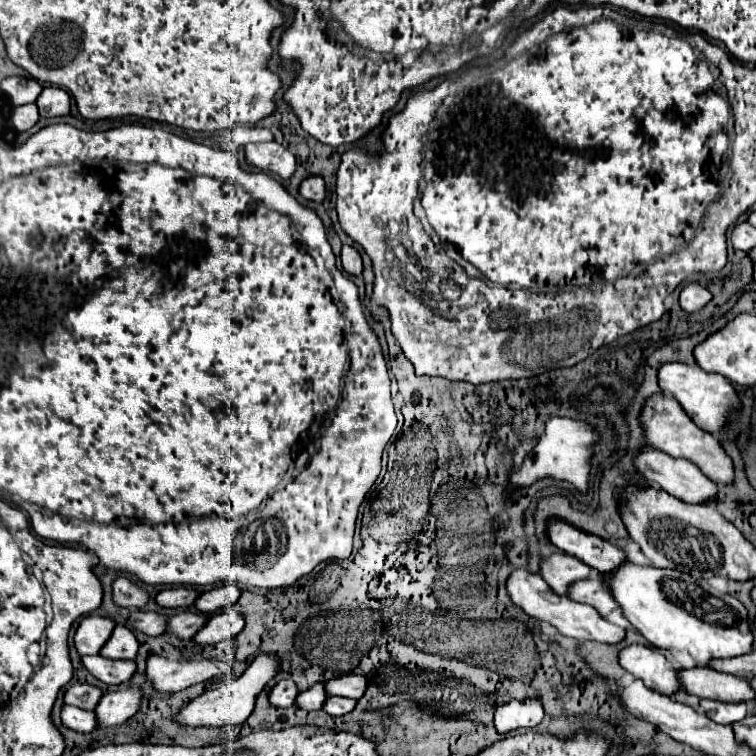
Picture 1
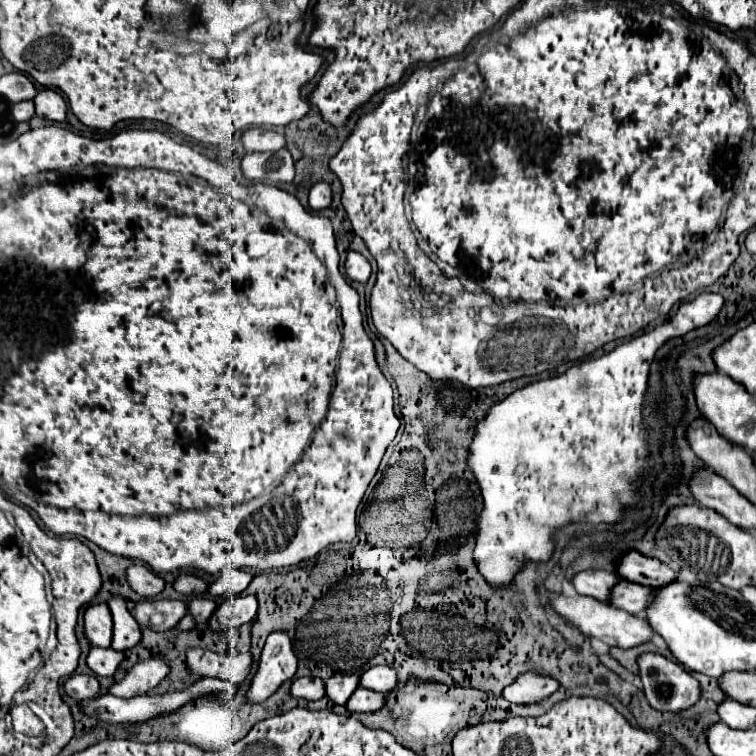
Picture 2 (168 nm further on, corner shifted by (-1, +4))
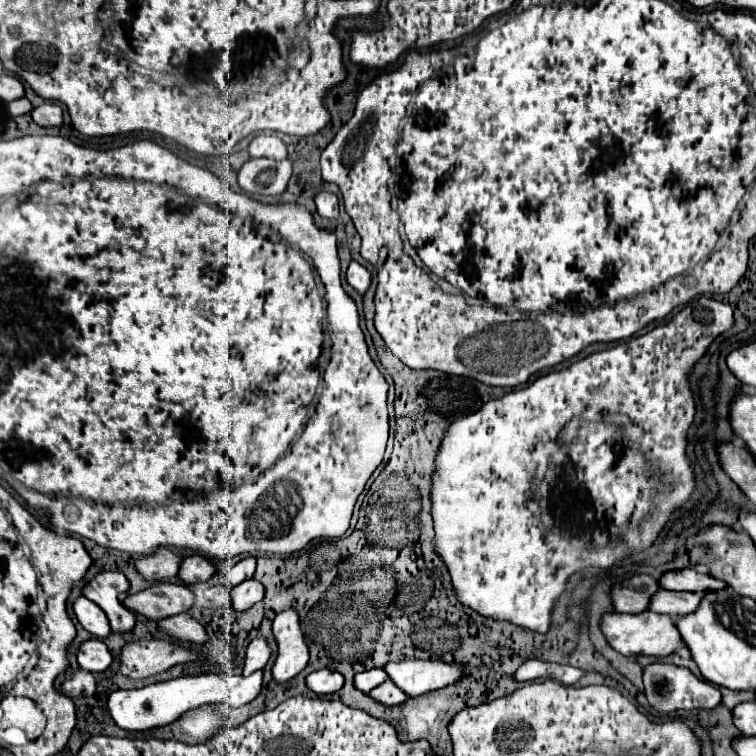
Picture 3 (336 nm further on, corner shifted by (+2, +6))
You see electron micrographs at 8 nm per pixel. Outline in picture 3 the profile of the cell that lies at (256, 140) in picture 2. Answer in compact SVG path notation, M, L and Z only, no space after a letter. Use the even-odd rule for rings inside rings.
M258 134L250 146L248 152L252 158L272 158L272 160L284 160L286 158L286 144L276 134Z

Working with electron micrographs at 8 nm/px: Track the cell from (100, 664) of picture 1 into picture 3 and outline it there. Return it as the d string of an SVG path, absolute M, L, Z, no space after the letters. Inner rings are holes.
M90 638L78 646L76 660L78 660L80 668L84 668L84 670L104 672L110 666L112 656L110 656L110 652L102 640Z

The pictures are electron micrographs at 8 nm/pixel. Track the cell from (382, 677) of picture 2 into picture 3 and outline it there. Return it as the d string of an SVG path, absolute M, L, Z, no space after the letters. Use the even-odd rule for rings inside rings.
M402 660L388 662L384 666L390 680L404 688L408 696L420 696L432 690L440 690L448 684L456 684L468 676L466 664L444 660Z

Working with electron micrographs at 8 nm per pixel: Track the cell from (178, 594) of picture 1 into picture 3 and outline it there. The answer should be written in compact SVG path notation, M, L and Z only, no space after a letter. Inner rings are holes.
M194 554L184 558L178 576L182 578L182 582L186 584L196 584L196 582L204 582L208 578L212 578L216 574L216 566L202 554Z

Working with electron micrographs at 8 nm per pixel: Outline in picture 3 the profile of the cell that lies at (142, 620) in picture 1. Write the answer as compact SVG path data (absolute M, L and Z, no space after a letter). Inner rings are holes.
M160 582L160 584L152 584L150 588L134 596L128 596L124 604L130 610L144 614L152 620L162 620L172 614L188 612L190 606L194 604L194 592L186 584Z

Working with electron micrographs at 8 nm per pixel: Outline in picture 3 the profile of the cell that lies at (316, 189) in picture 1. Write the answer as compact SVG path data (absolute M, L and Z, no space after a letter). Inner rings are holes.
M320 192L316 198L316 208L318 208L318 214L322 218L328 218L328 220L338 220L338 198L330 192Z

